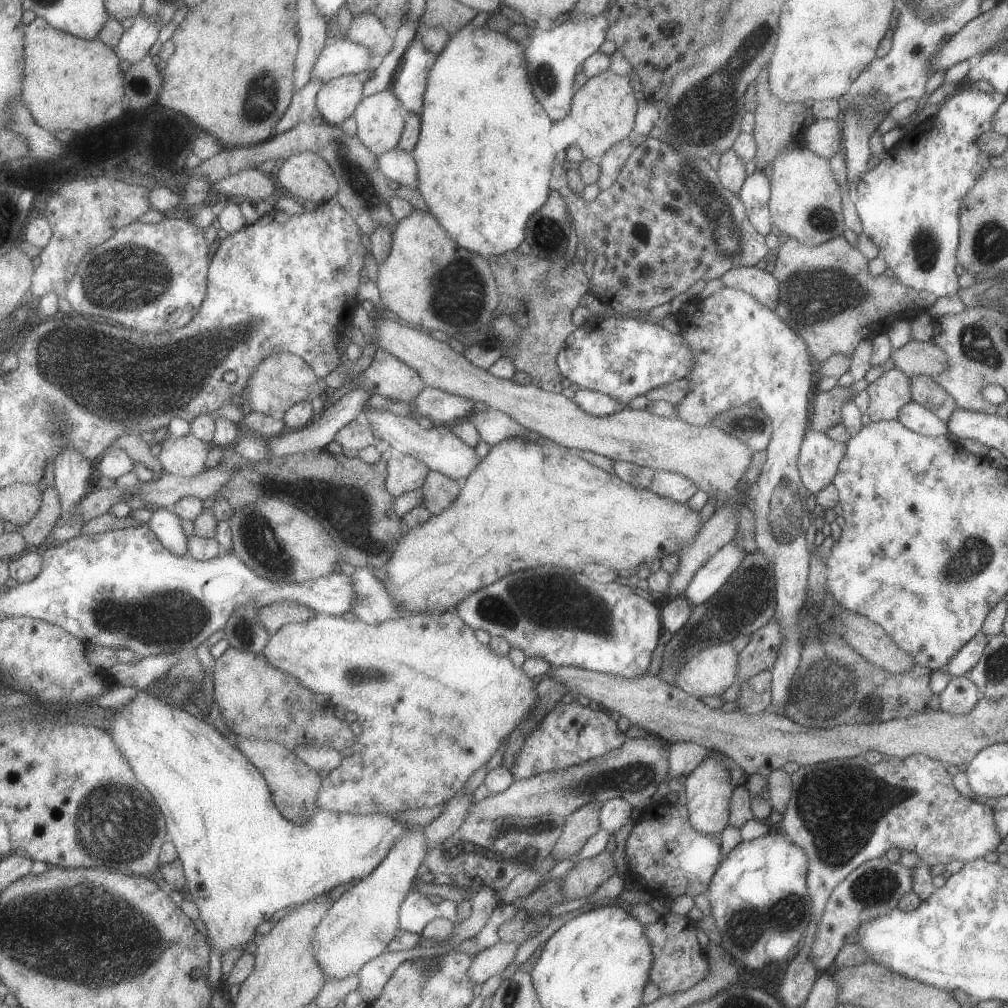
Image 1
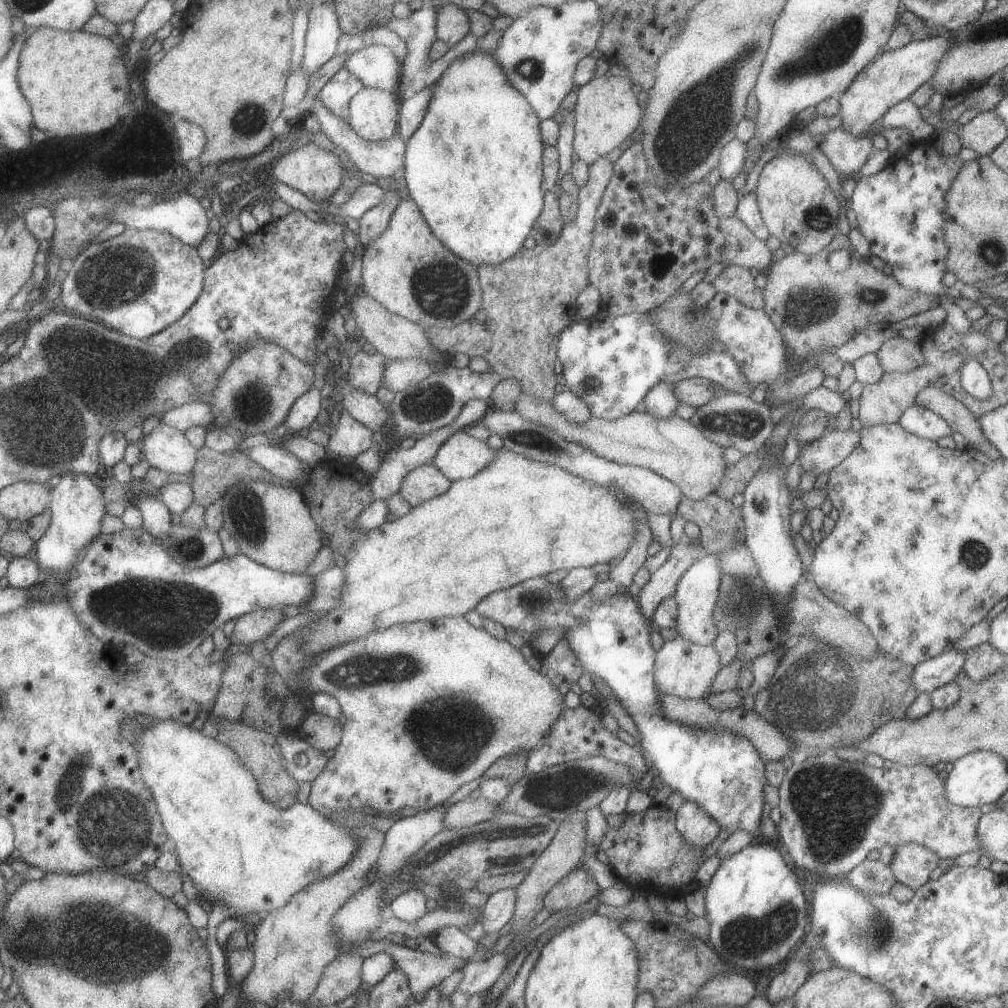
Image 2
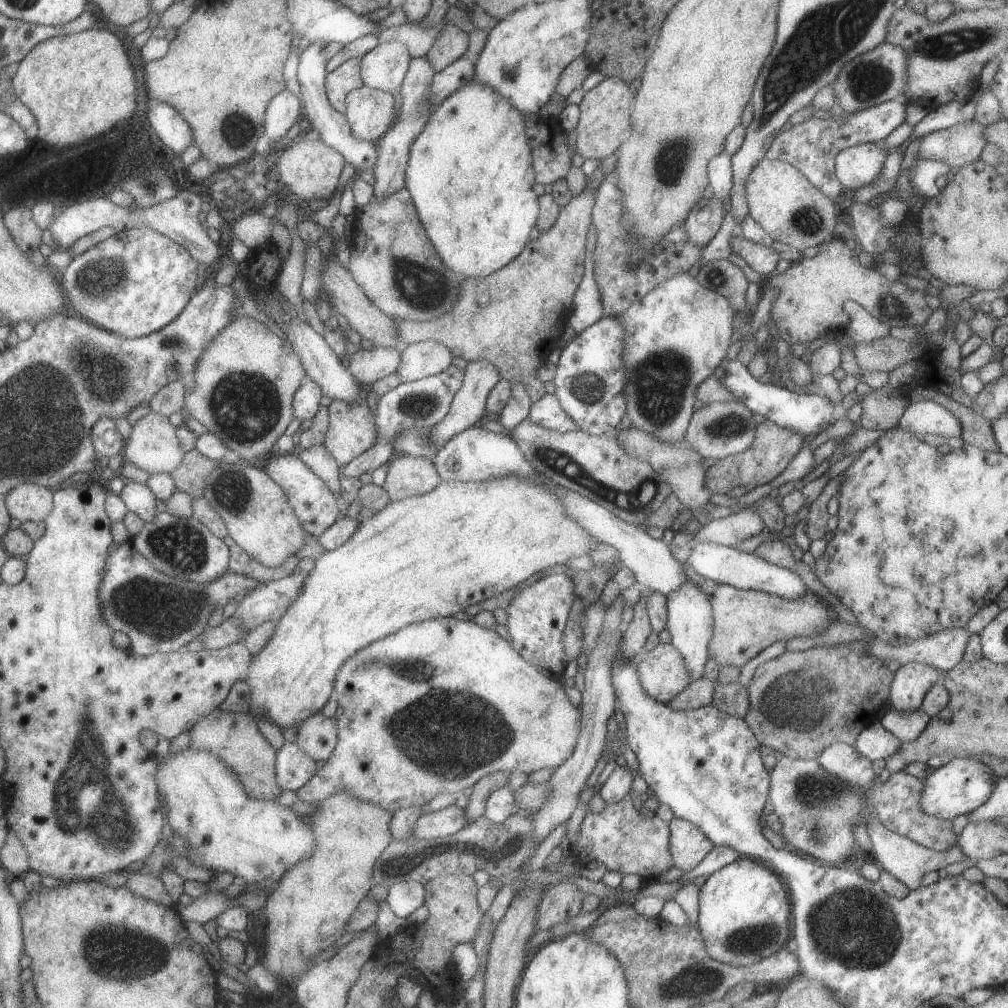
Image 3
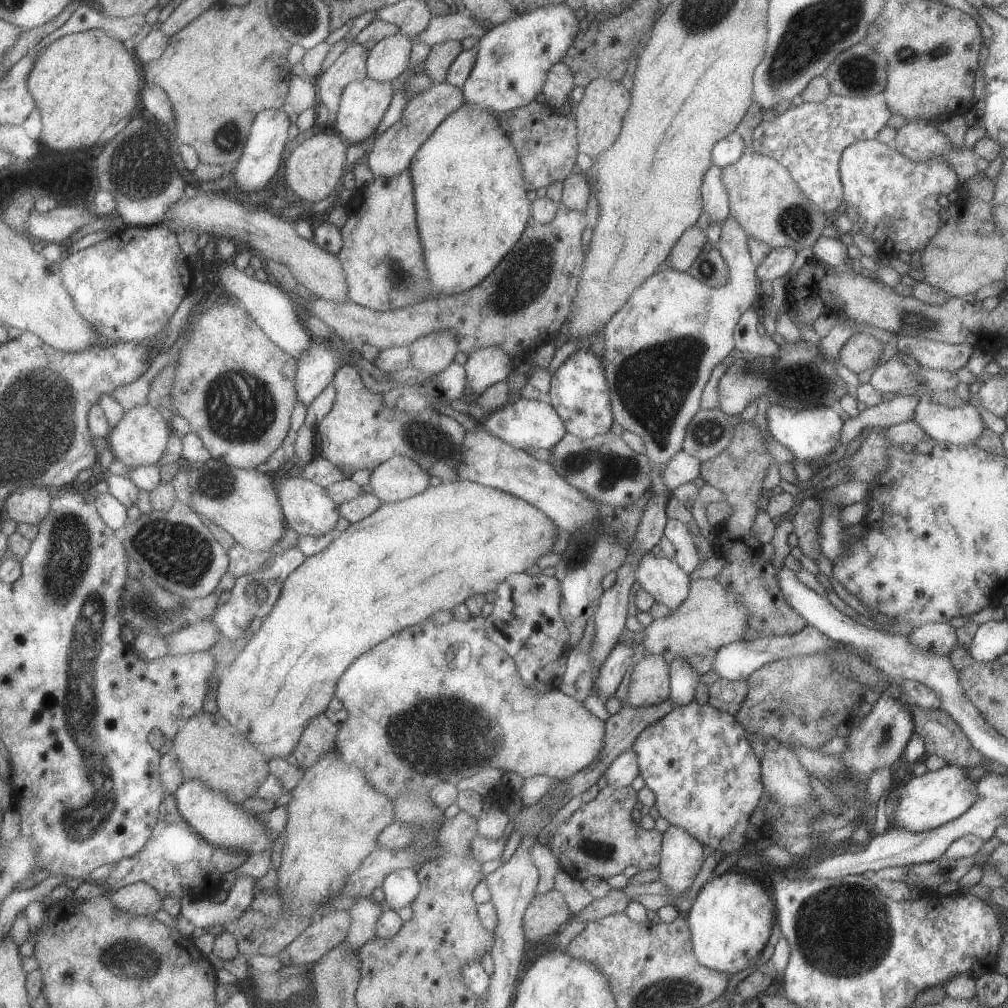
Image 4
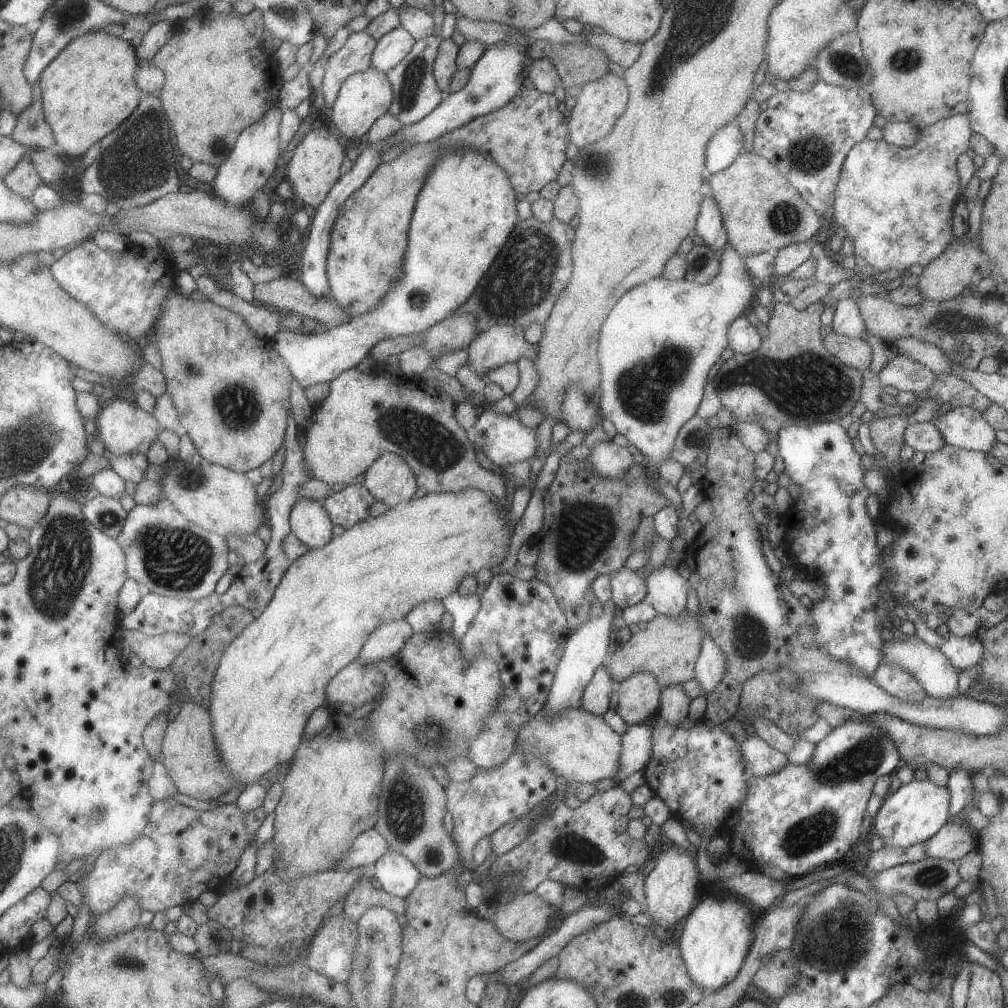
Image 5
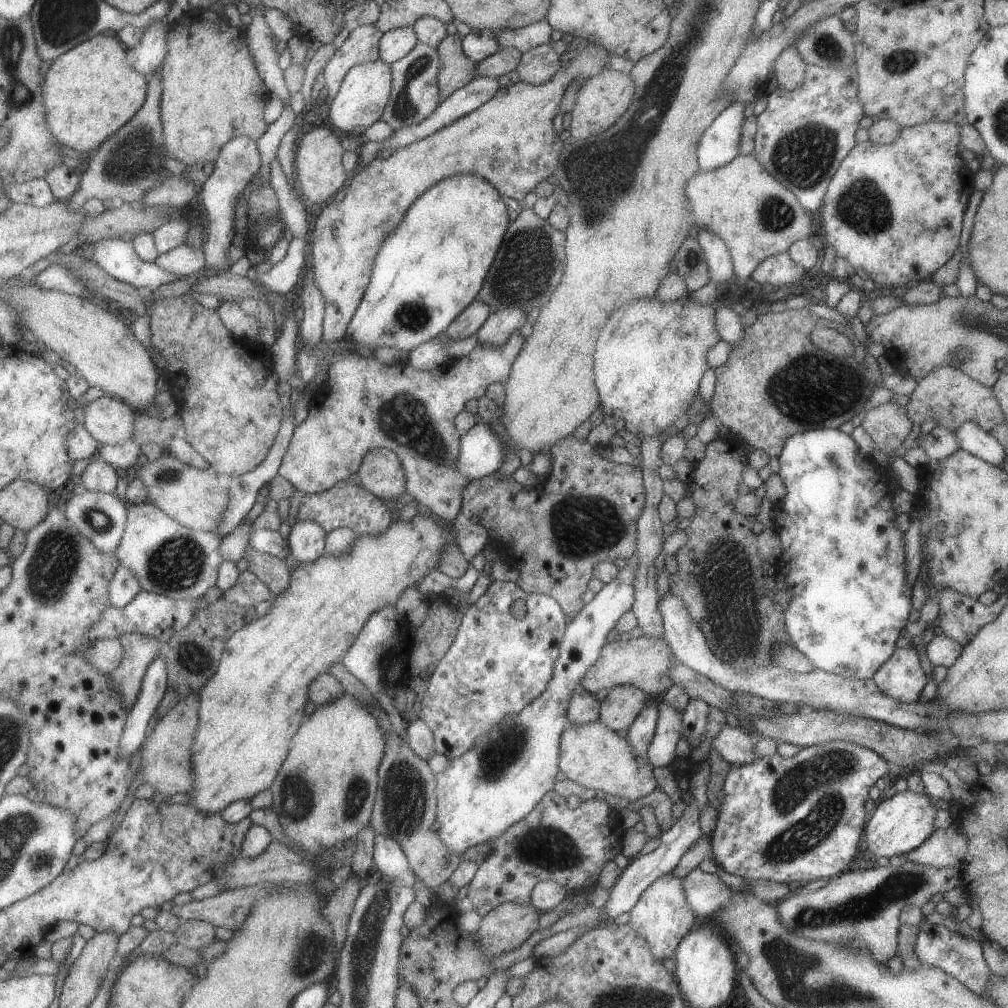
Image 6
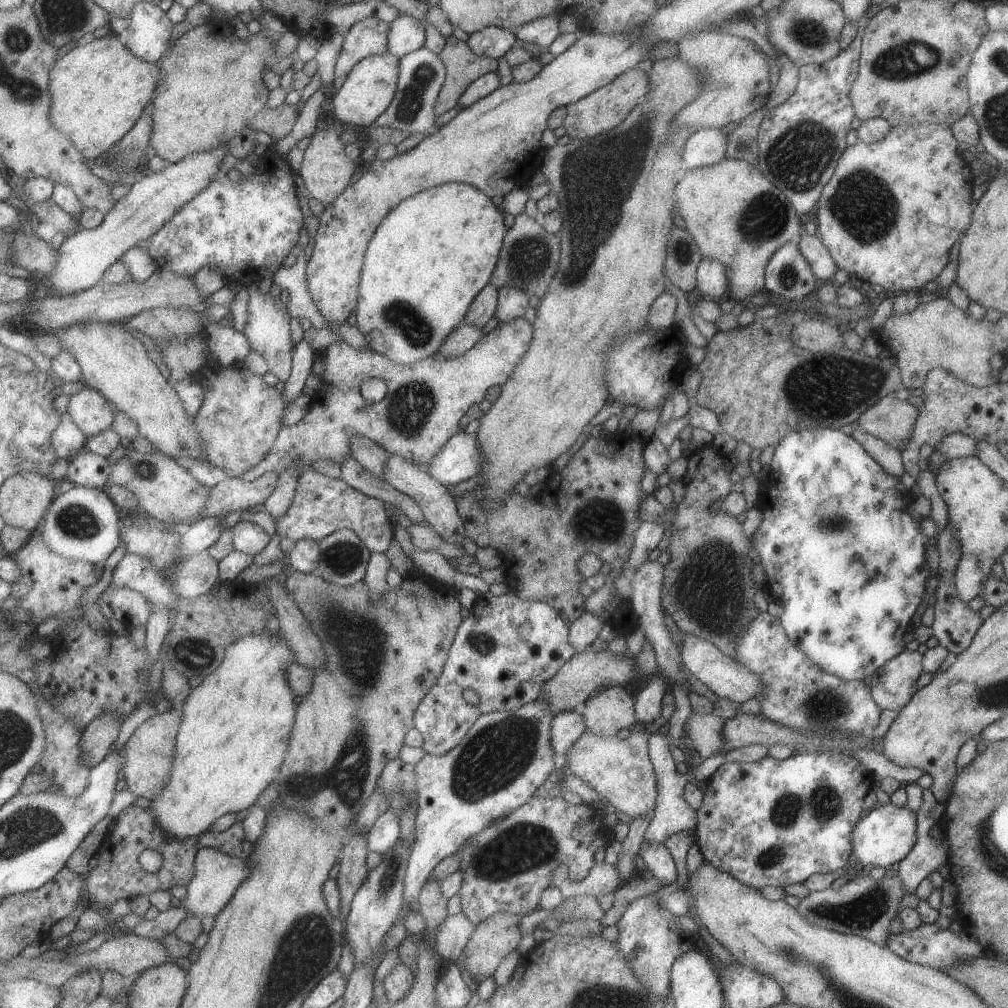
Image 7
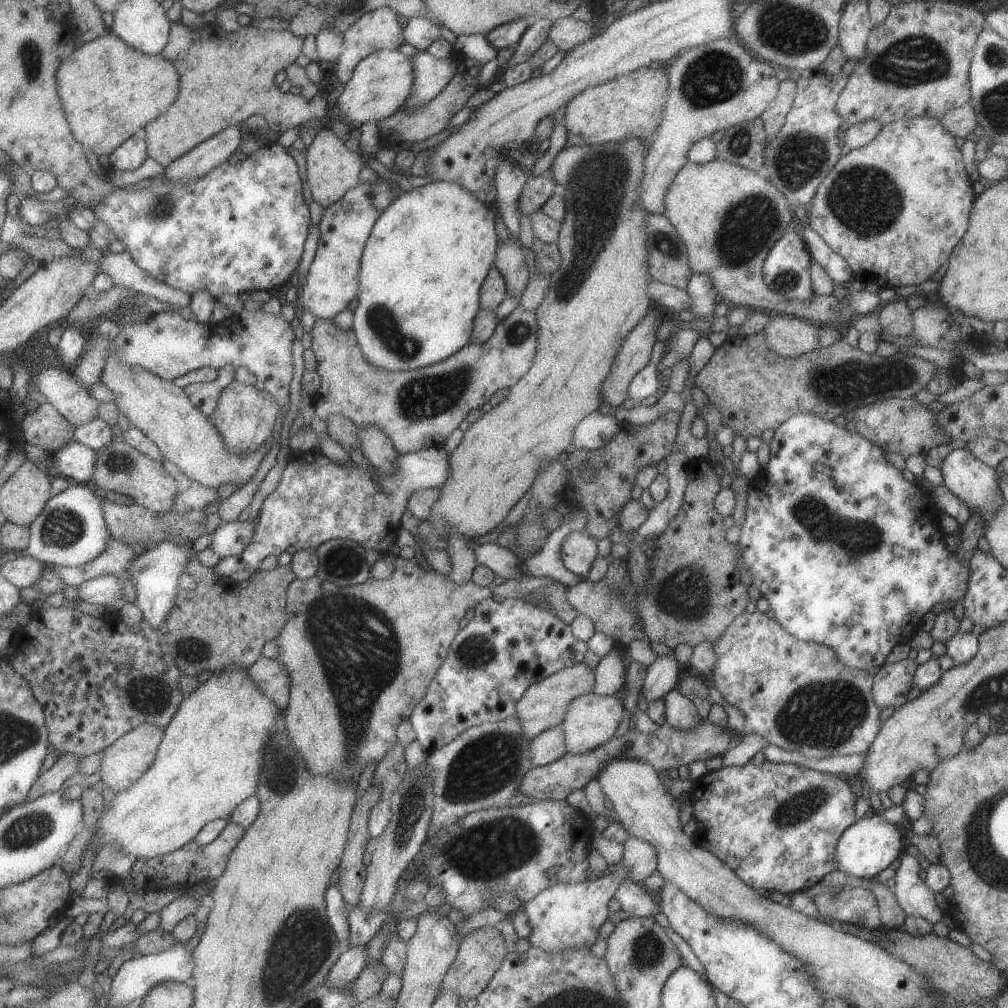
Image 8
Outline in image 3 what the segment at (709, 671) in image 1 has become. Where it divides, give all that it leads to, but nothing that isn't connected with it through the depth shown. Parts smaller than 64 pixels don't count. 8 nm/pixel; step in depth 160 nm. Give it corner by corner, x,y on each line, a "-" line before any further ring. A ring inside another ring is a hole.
670,642
644,651
636,669
645,692
666,705
693,681
680,652

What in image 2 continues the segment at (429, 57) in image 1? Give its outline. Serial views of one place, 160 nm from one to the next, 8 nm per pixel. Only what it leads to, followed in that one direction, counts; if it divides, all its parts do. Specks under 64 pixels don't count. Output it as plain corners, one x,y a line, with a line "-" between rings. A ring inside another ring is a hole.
431,6
428,8
420,8
411,12
411,14
405,19
400,20
399,18
387,18
382,21
370,21
365,24
366,28
371,28
371,26
385,26
385,28
391,29
393,33
402,38
407,46
407,56
402,61
401,67
401,78
399,78
399,90
397,95
400,98
406,96
411,96
427,86
434,84
440,77
445,68
459,56
464,56
465,54
473,52
477,49
476,38
468,32
461,40
454,44
448,51
437,60
429,60
429,48
433,45
433,42
436,40
436,19
437,16
437,7

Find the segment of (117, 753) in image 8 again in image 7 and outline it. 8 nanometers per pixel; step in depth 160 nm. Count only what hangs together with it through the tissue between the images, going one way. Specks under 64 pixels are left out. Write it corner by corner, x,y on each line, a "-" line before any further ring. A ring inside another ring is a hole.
173,707
163,714
143,720
133,734
125,742
123,749
123,764
121,764
121,778
124,779
126,788
136,796
151,801
163,788
163,784
169,780
171,760
173,760
173,746
175,746
175,734
181,723
181,711
179,707

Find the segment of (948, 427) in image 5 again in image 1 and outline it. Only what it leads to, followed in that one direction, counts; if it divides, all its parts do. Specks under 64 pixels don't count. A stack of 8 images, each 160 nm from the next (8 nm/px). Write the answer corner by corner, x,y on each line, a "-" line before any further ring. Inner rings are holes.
909,401
899,408
896,418
911,432
926,436
940,437
948,435
948,428
940,418
937,418
928,408

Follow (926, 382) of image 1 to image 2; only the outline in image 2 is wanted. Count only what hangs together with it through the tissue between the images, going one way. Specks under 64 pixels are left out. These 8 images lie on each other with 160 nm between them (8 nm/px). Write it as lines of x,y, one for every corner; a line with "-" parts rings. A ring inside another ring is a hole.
925,387
915,396
914,405
931,410
941,416
952,431
960,434
968,446
985,454
991,460
1000,458
1000,453
992,446
979,425
979,417
973,416
961,402
939,390
939,388

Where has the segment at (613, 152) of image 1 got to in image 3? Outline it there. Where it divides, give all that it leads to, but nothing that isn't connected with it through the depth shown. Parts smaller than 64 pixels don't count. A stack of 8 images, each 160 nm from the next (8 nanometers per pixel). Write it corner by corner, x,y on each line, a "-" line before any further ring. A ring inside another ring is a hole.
587,185
581,192
579,192
579,194
576,194
574,197
572,197
572,199
563,208
560,208
553,226
548,228
546,231
539,233
537,238
534,240
529,239
525,243
521,254
519,254
519,256
517,256
513,262
509,261
509,264
502,266
499,270
492,272
485,278
464,278
463,282
460,284
460,291
458,292
458,297
454,302
453,308
449,312
446,312
443,316
440,316
438,319
431,319
421,322
411,322
410,320
405,319
393,319
398,326
398,331
400,334
399,344
401,344
401,348
407,346
409,343
435,341
443,346
446,346
446,348
450,350
450,353
453,357
459,356
459,358
463,358
463,360
466,361
486,360
490,363
493,363
496,366
497,372
499,373
501,379
508,380
510,383
519,382
519,384
523,385
523,388
525,389
529,400
531,400
531,403
534,403
542,396
545,396
545,383
537,377
536,370
539,368
539,366
545,364
548,354
559,346
559,342
561,342
561,336
563,336
563,330
566,328
569,307
572,305
574,292
576,291
582,274
584,273
583,260
585,260
585,238
587,238
589,226
592,224
592,208
596,197
595,193
596,189
591,188
591,185

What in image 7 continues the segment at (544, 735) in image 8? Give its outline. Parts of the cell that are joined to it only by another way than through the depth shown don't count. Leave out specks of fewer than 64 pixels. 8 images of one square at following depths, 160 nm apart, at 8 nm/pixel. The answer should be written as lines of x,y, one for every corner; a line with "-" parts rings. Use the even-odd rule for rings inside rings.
574,710
557,712
552,716
549,726
549,744
553,750
553,756
560,761
567,752
567,748
585,733
583,716

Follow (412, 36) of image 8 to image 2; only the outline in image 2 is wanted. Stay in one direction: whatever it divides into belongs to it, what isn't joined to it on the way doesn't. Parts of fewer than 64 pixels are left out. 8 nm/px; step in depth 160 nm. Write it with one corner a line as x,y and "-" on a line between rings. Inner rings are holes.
359,45
343,62
342,68
349,70
364,87
382,89
397,94
401,78
402,62
393,57
387,46

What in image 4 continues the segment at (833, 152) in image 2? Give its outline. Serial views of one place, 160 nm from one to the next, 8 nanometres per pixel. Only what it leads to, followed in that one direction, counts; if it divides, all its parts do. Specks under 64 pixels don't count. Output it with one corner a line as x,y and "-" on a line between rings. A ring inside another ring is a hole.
867,139
855,141
842,150
838,162
843,206
857,208
859,228
871,237
879,252
895,256
899,252
923,250
938,227
938,194
947,196
960,184
955,171
937,159
910,161
890,144

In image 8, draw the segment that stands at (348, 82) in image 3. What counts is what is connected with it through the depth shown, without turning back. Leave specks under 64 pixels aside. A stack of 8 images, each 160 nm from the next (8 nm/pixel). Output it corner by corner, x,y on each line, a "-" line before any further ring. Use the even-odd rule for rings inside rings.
381,6
363,14
359,20
355,20
345,34
342,34
341,54
337,58
336,76
341,83
347,83
353,68
363,58
374,51
382,49
404,49
403,48
403,23
404,19
393,12
391,8

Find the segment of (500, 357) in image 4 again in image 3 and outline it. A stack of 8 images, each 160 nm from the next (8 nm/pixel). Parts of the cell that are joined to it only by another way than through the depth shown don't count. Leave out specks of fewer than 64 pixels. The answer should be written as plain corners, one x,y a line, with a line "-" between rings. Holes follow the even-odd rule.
486,360
468,361
464,369
461,388
455,393
447,414
428,430
428,442
441,448
452,436
466,428
475,426
483,416
486,398
489,391
500,379
496,366

